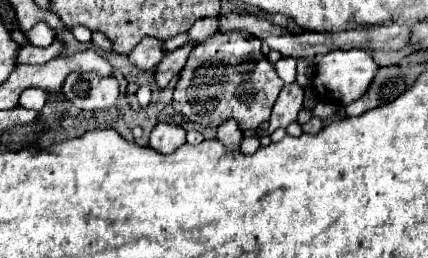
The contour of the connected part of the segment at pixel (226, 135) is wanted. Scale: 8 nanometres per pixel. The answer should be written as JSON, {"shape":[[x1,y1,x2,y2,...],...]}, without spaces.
{"shape":[[228,120,224,126,218,128,218,140,228,148,228,150,238,150,242,144,244,132,234,120]]}

